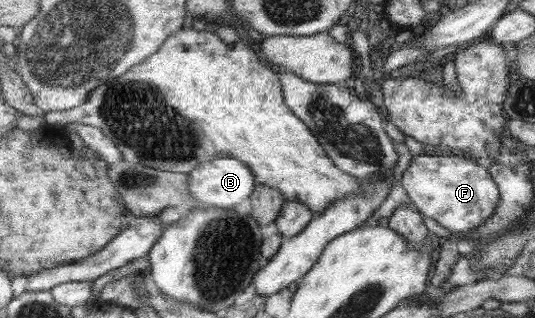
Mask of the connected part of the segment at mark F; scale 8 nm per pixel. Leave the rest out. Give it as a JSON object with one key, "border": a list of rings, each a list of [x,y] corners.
{"border":[[[429,151],[413,157],[399,183],[407,190],[415,208],[446,228],[450,237],[464,235],[483,225],[495,213],[501,199],[499,184],[491,177],[490,168],[481,167],[474,159],[458,152],[447,155],[443,151]]]}

